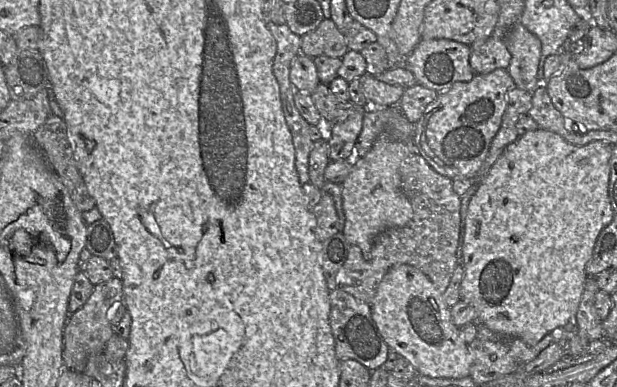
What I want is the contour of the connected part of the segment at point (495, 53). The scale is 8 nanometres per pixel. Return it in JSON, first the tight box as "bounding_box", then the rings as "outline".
{"bounding_box":[469,36,511,74],"outline":[[[492,36],[477,40],[471,45],[469,63],[475,74],[488,74],[496,69],[506,69],[511,60],[504,39]]]}

